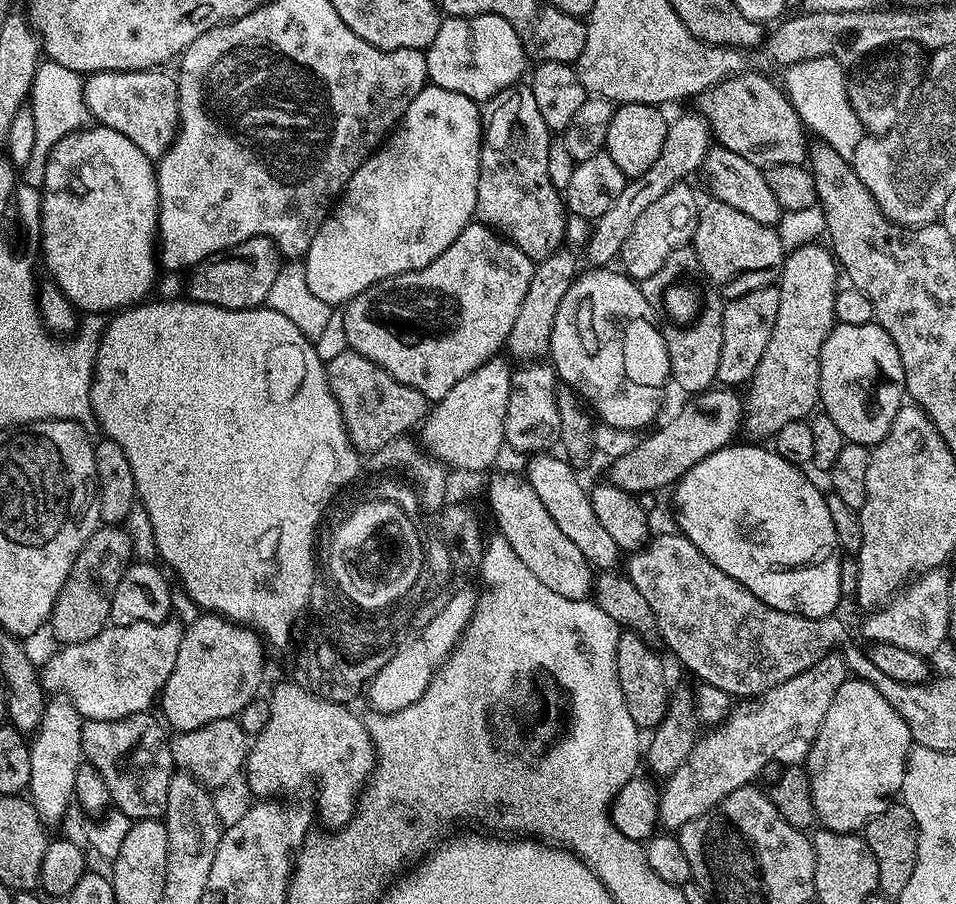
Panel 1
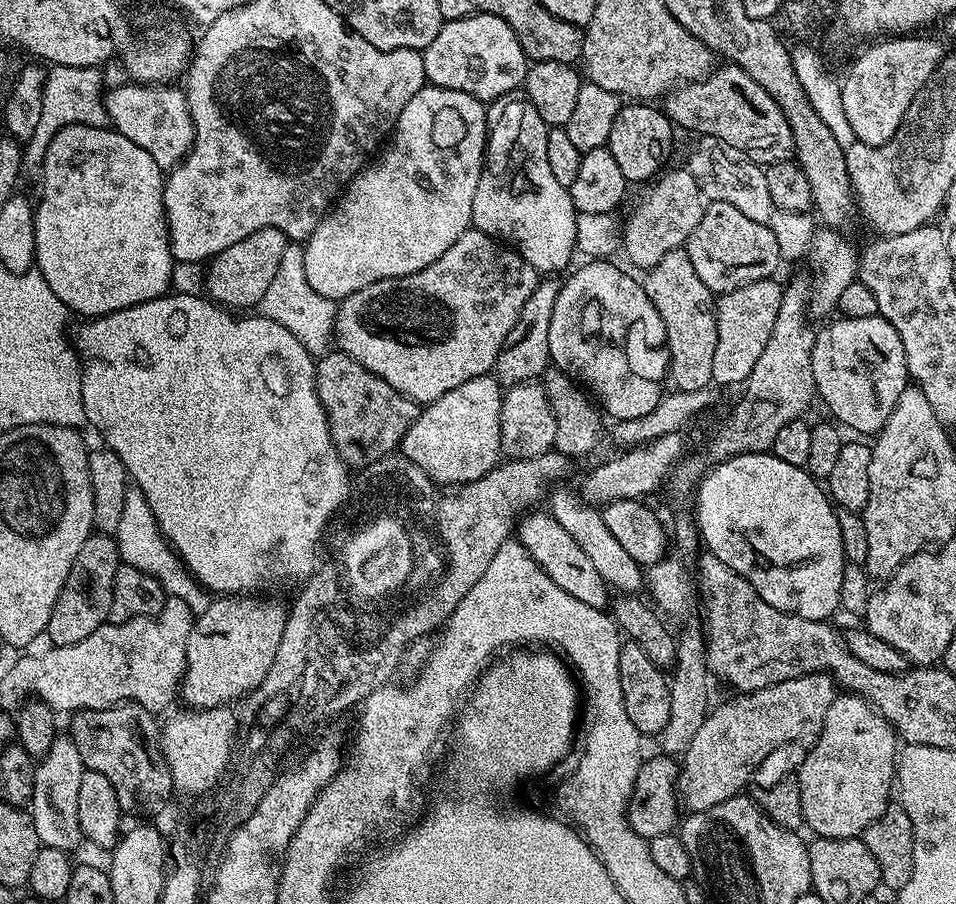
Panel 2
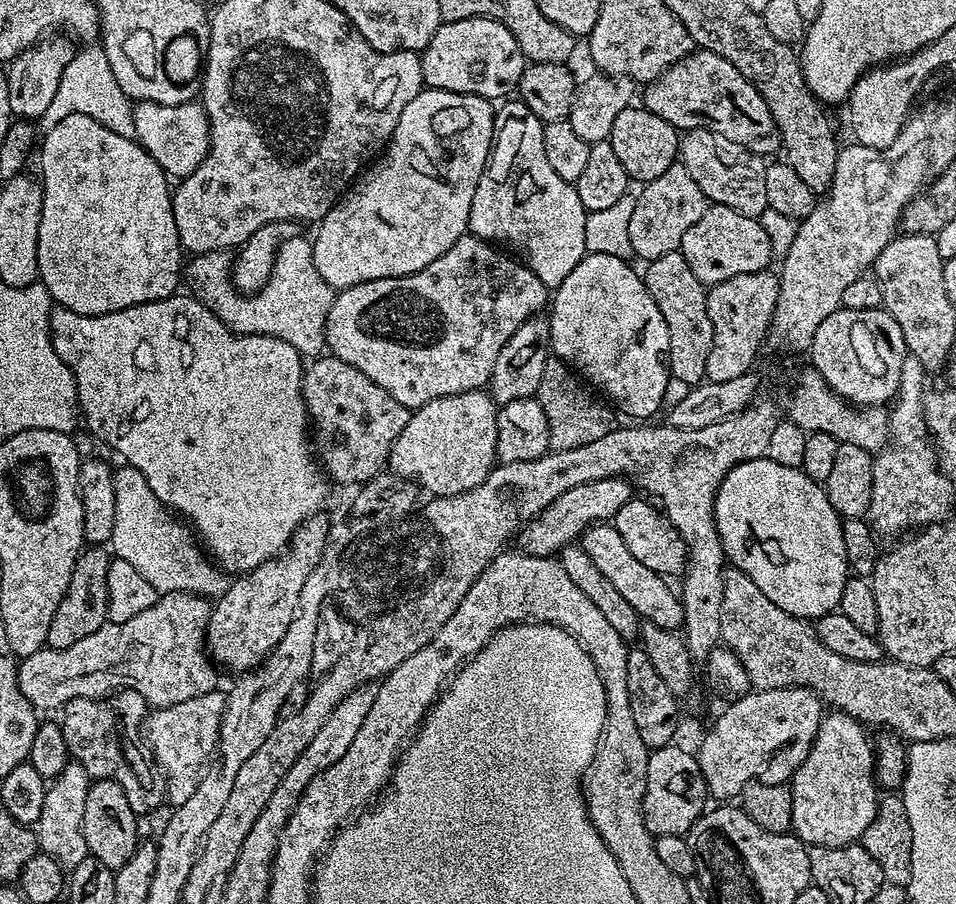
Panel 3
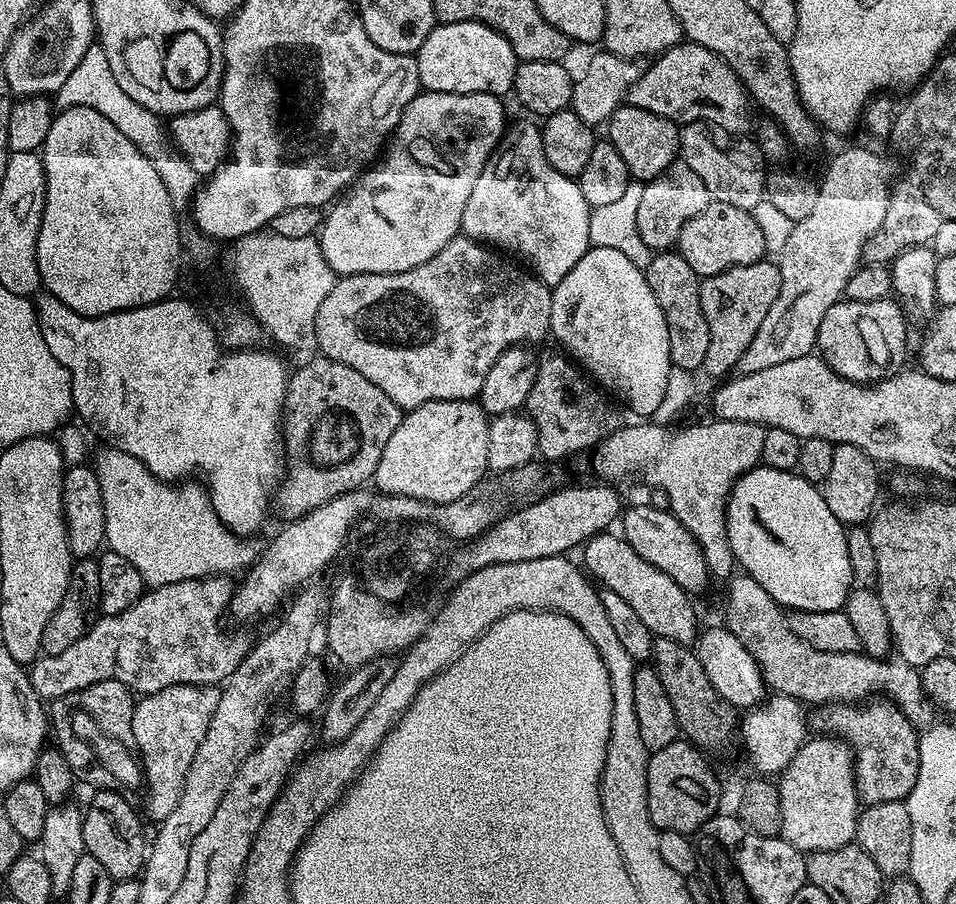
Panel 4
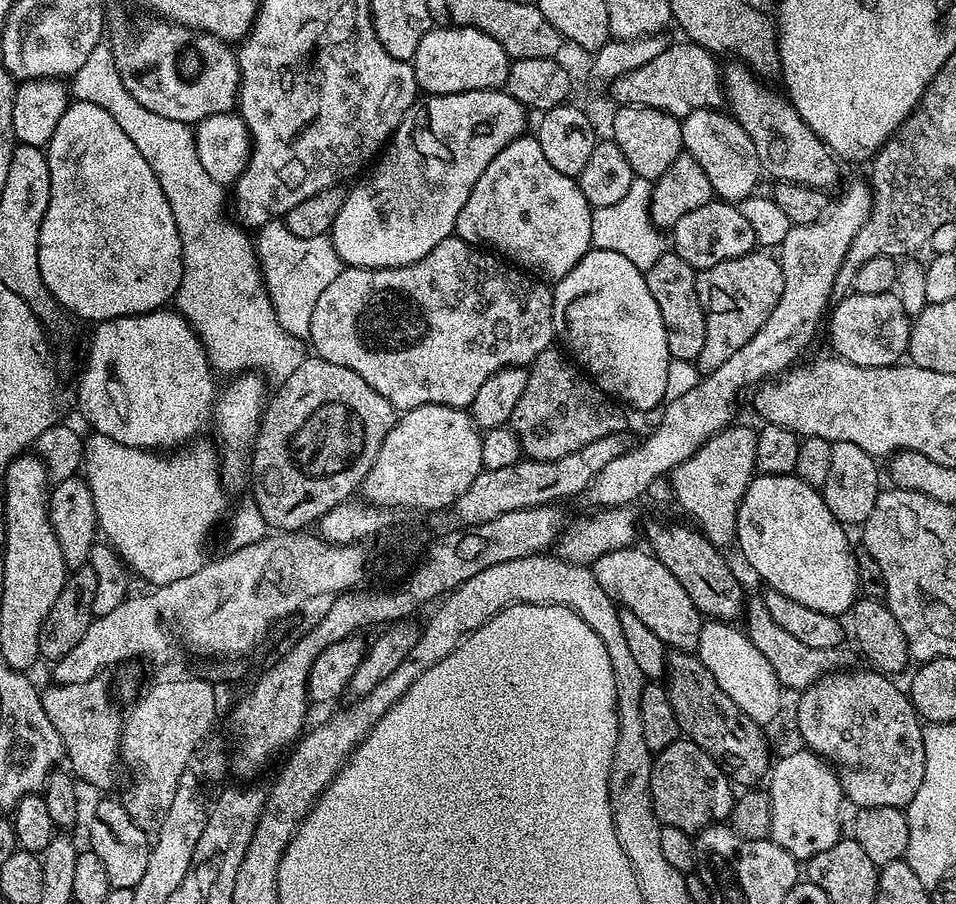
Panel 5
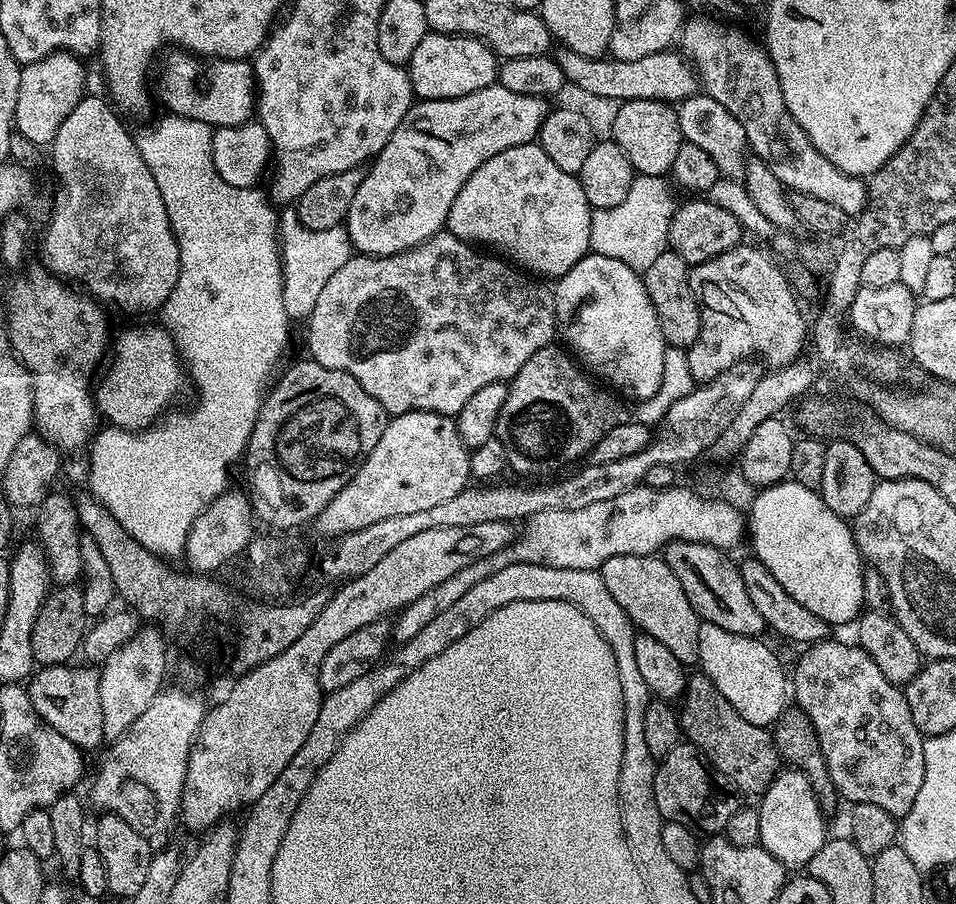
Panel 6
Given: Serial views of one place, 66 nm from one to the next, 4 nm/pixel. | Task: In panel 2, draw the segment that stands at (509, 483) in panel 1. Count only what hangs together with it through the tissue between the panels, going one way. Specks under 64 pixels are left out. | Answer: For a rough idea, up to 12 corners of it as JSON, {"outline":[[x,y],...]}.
{"outline":[[551,511],[519,521],[520,545],[586,606],[610,586]]}

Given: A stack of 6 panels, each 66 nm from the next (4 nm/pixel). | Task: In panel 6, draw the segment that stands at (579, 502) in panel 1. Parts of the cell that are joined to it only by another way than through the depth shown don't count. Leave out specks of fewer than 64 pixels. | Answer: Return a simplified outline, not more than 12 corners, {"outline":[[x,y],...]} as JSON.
{"outline":[[659,555],[598,569],[643,635],[685,666],[699,658],[700,615]]}

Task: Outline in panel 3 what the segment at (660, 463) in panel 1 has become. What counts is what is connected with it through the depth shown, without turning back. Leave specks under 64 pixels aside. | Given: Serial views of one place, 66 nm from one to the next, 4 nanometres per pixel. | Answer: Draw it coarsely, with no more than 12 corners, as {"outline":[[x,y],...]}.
{"outline":[[619,476],[566,490],[518,533],[531,556],[555,557],[633,499]]}

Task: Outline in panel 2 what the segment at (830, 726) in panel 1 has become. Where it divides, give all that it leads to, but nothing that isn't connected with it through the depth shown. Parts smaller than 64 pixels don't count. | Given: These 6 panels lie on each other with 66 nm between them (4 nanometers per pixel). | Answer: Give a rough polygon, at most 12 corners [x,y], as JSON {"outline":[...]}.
{"outline":[[837,695],[798,767],[807,831],[851,840],[890,803],[896,729]]}

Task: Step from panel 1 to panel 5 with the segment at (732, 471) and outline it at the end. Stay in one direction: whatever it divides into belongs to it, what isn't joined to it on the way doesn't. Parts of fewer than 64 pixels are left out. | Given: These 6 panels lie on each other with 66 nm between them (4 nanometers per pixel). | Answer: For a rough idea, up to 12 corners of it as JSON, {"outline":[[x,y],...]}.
{"outline":[[760,474],[736,511],[768,588],[843,617],[854,548],[817,489]]}

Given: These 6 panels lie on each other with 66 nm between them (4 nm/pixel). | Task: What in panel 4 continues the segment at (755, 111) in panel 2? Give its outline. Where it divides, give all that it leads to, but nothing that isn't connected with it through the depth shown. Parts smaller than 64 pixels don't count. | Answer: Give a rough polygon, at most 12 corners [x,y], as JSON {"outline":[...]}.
{"outline":[[706,46],[661,52],[627,103],[751,133],[744,82]]}

